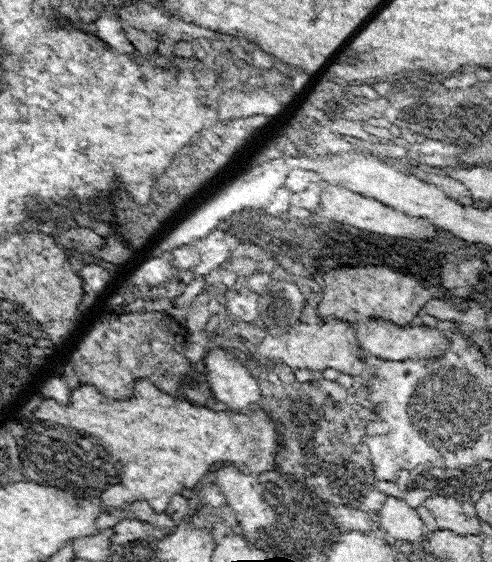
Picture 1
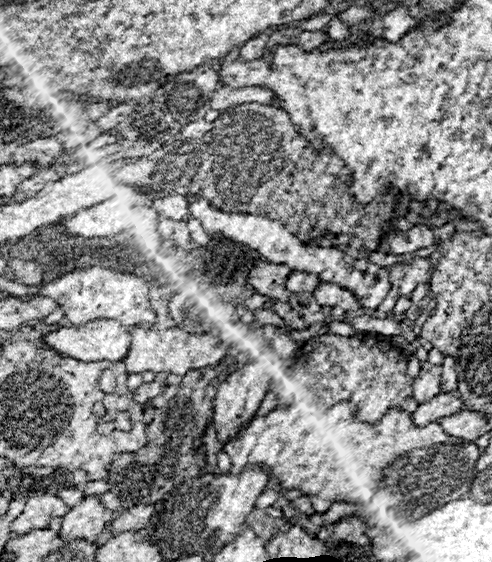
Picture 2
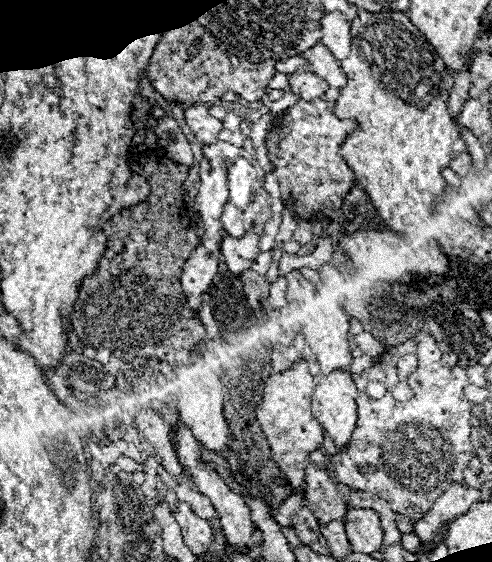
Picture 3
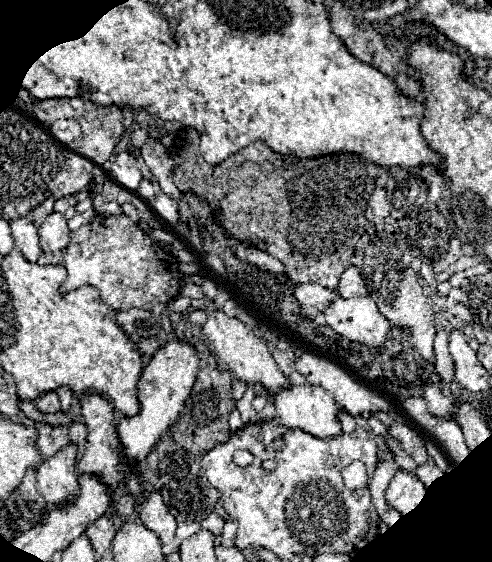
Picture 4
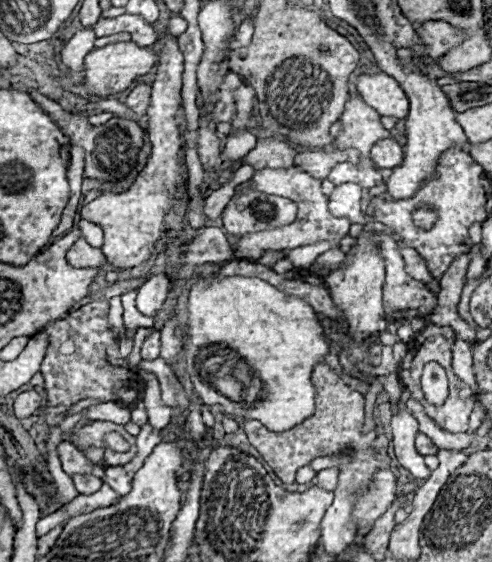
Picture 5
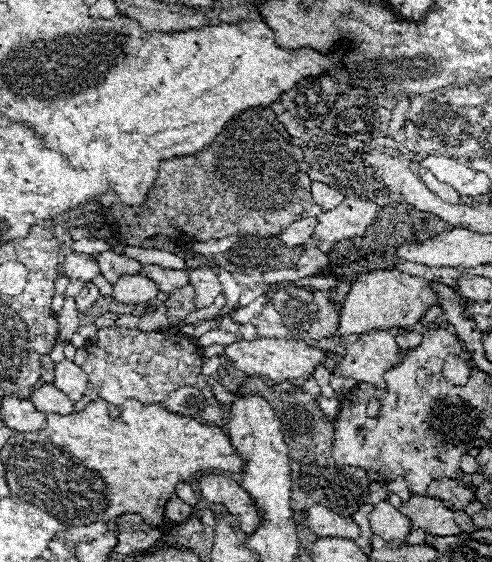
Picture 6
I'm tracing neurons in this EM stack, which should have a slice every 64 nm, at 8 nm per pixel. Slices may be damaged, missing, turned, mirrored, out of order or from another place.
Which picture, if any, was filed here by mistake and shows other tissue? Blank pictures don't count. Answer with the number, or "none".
5

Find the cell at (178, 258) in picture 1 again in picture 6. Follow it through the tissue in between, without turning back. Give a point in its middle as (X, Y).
(168, 279)

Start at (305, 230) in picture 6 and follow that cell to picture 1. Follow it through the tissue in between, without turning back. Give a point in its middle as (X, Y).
(310, 201)

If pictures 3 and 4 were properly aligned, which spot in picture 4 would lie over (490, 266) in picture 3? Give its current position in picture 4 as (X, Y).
(114, 487)

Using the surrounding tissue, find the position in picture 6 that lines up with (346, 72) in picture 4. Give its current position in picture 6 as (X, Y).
(182, 51)

